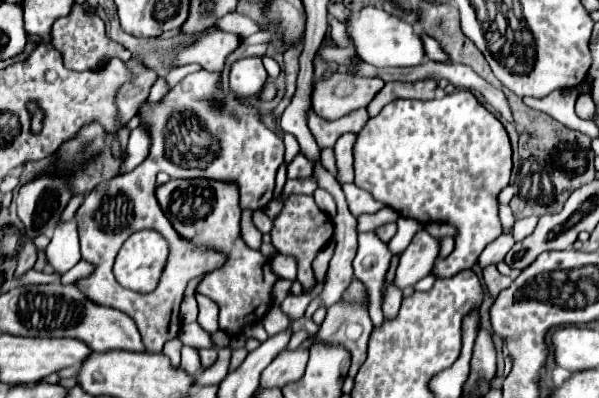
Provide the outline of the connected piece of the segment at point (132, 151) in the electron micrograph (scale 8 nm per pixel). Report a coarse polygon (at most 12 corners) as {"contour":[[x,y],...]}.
{"contour":[[145,128],[129,136],[119,174],[127,174],[148,156],[151,137]]}

